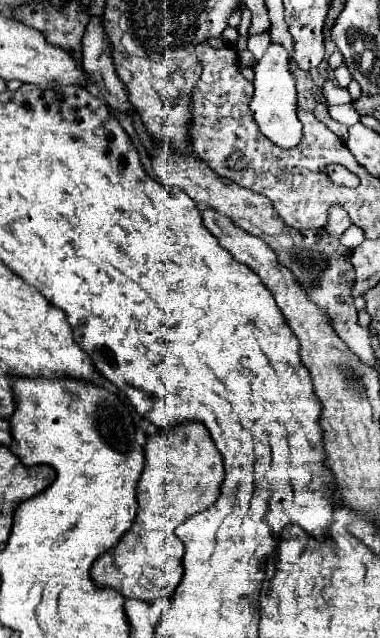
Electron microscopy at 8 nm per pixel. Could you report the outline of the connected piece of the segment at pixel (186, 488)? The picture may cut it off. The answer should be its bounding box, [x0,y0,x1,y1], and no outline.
[91,422,223,604]

